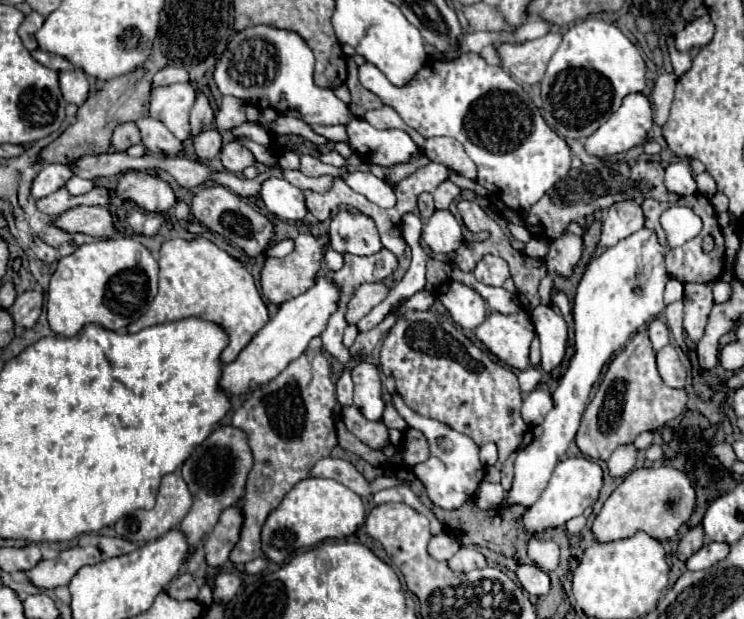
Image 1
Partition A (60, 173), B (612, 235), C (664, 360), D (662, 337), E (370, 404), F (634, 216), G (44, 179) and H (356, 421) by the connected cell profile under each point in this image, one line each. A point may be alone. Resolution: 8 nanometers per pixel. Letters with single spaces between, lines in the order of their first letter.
A G
B F
C
D
E
H

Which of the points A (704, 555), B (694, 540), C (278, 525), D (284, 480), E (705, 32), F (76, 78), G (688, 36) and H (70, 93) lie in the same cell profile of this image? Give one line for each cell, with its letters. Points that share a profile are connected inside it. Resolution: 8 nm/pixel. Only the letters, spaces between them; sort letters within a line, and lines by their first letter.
A
B
C
D
E G
F H

